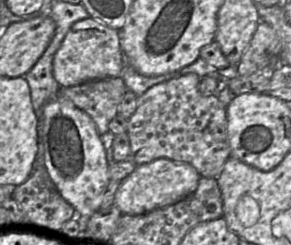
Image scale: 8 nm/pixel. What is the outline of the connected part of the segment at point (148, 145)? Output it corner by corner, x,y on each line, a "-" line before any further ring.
195,73
177,75
167,81
155,84
138,96
136,111
127,121
126,132
130,140
130,161
137,165
158,158
183,161
192,165
201,177
217,178
230,157
230,145
227,134
226,107
216,94
202,95
198,90
201,77

